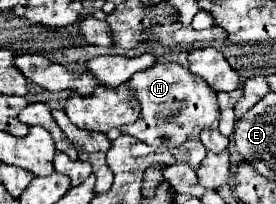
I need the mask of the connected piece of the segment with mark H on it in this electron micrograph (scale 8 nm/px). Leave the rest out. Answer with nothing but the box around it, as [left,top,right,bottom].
[121,62,219,146]

